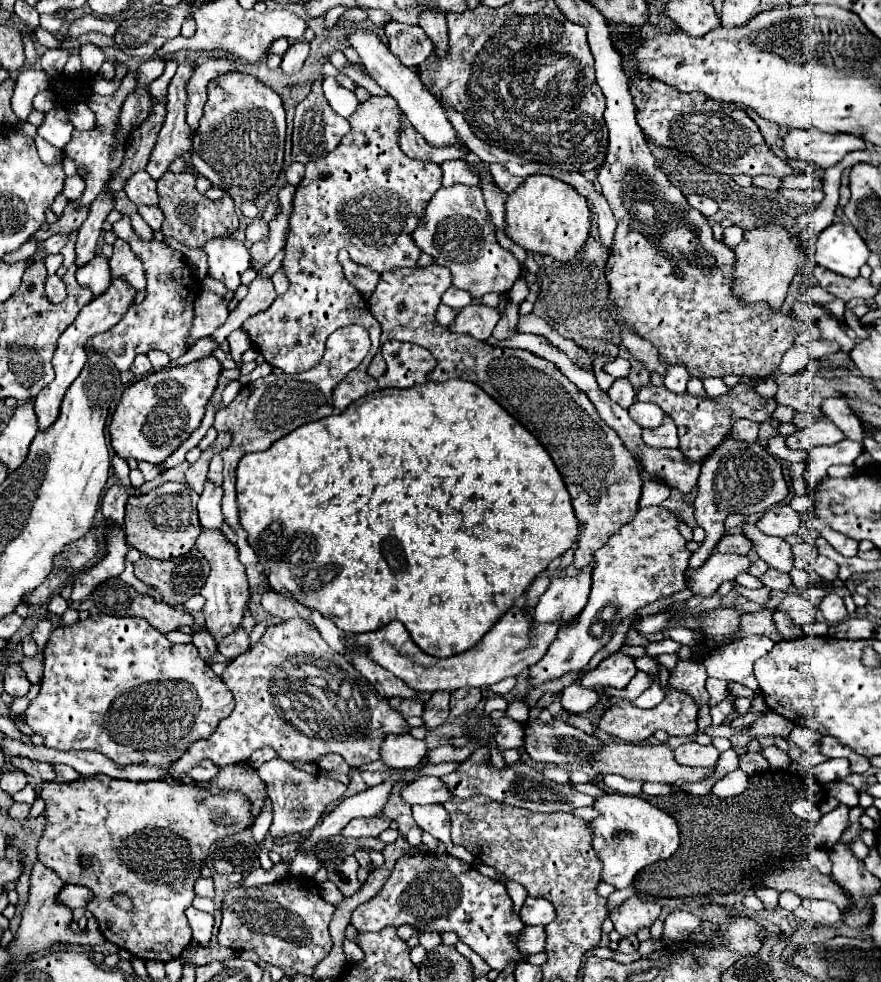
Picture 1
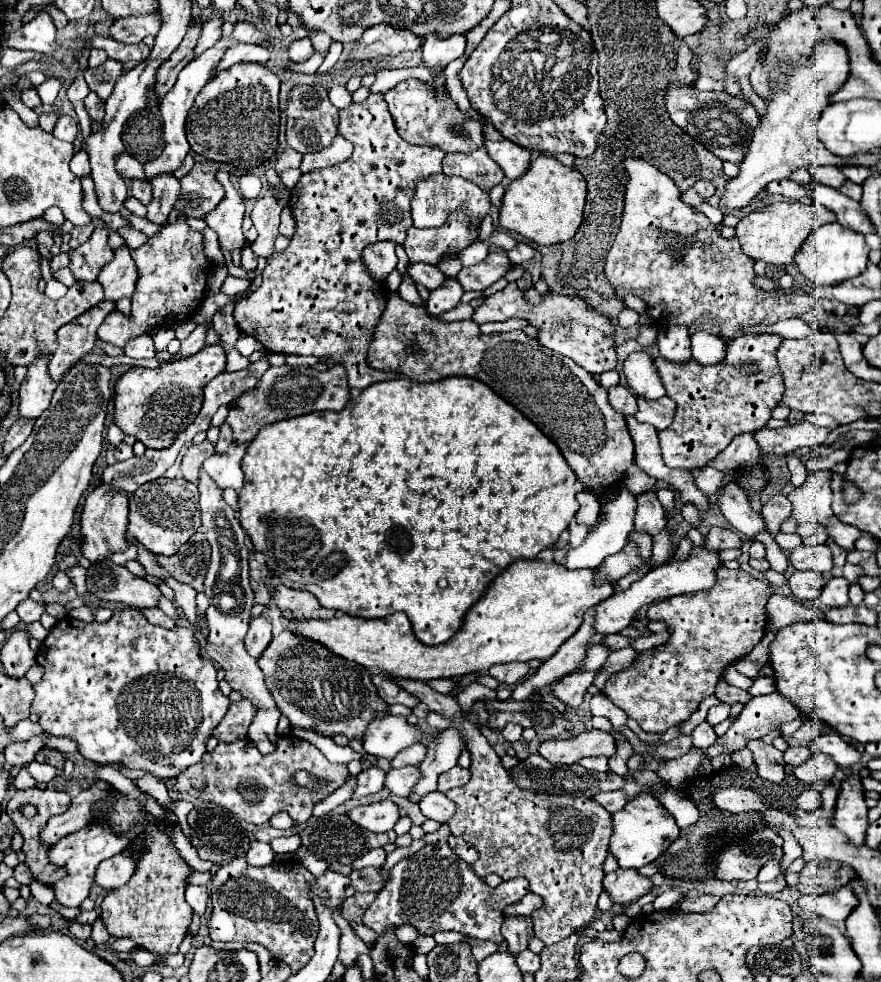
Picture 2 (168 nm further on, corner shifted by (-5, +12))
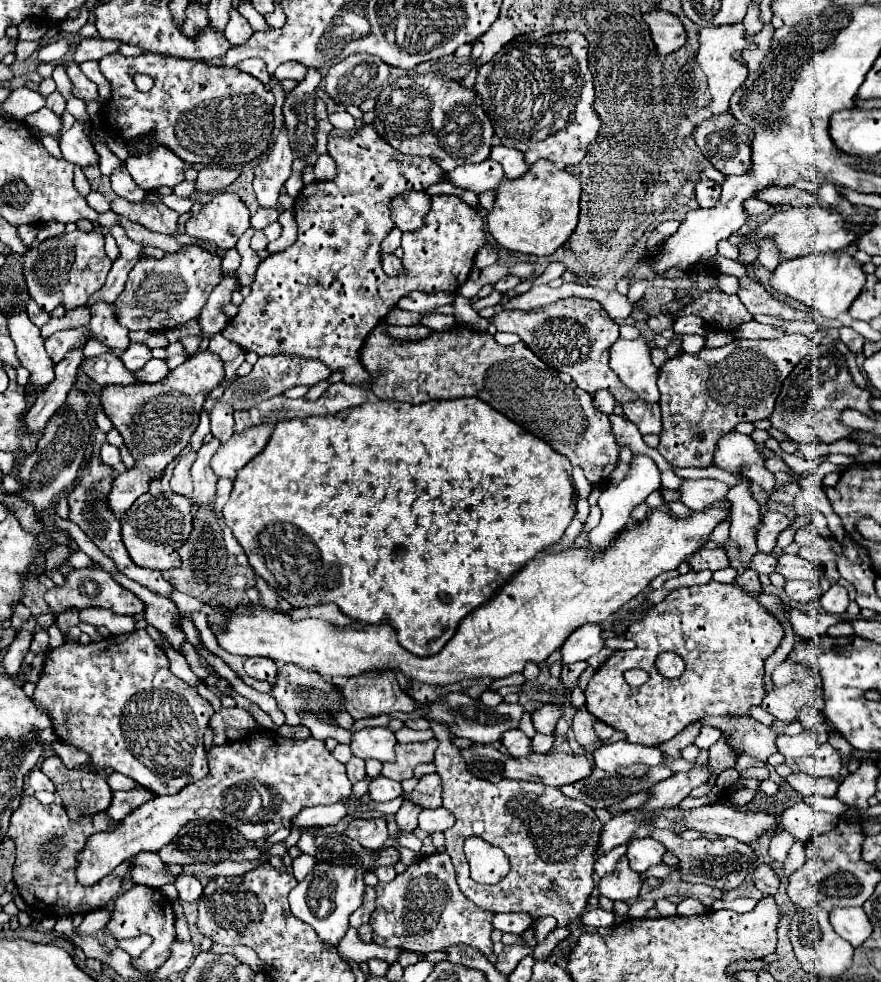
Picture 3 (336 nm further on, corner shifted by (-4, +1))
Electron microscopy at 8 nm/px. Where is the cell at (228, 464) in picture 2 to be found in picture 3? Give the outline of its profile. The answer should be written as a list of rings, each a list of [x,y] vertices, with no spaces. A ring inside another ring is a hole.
[[[275,421],[259,425],[259,427],[247,427],[241,433],[233,433],[227,443],[223,443],[217,453],[211,459],[211,467],[219,477],[235,479],[235,473],[247,465],[257,453],[263,451],[267,445],[271,433],[273,433]]]

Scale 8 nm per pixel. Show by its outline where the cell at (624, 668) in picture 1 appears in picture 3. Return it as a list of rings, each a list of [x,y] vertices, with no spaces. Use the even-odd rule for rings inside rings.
[[[545,703],[541,709],[533,713],[533,727],[537,733],[551,735],[555,731],[557,721],[561,719],[561,705],[559,703]]]

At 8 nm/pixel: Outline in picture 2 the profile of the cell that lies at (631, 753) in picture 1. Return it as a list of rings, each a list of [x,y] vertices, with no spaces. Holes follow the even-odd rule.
[[[586,730],[572,738],[552,738],[538,746],[538,754],[552,764],[574,764],[586,756],[616,756],[616,740],[604,730]]]

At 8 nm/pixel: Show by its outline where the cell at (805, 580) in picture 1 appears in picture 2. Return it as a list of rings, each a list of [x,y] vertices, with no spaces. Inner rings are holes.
[[[780,531],[774,536],[774,540],[776,540],[779,546],[784,548],[786,552],[792,552],[796,546],[802,544],[802,539],[798,534],[785,534]]]

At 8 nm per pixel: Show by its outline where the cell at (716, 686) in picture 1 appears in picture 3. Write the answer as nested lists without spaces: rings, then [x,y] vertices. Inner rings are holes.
[[[733,715],[707,717],[701,723],[719,729],[727,739],[727,745],[739,755],[751,755],[765,763],[769,755],[777,753],[773,731],[753,717],[747,719],[735,719]]]

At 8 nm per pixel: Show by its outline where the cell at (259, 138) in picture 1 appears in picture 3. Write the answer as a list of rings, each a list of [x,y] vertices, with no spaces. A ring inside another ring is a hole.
[[[119,53],[105,55],[101,61],[101,73],[111,83],[111,99],[103,107],[103,115],[107,119],[109,131],[117,135],[115,123],[119,125],[119,137],[123,141],[139,141],[145,139],[151,129],[155,129],[153,139],[149,141],[153,147],[163,145],[171,149],[181,161],[193,165],[241,165],[257,159],[267,151],[267,143],[273,131],[273,103],[275,97],[271,93],[275,81],[263,85],[259,79],[239,71],[237,67],[221,67],[207,61],[183,61],[183,59],[159,59],[159,55],[139,55],[139,57],[123,57]],[[147,73],[155,79],[155,85],[149,93],[139,93],[133,85],[133,75]]]

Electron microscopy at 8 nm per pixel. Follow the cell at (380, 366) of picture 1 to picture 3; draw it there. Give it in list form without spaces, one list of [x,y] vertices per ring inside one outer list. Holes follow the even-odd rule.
[[[385,323],[377,325],[361,353],[361,363],[371,375],[381,369],[381,377],[375,379],[373,387],[379,399],[425,403],[477,395],[525,431],[547,441],[573,465],[579,465],[591,485],[603,487],[609,483],[621,447],[611,435],[607,415],[595,409],[593,397],[575,387],[569,375],[551,371],[525,343],[503,347],[493,335],[459,325],[421,341],[395,341],[385,335],[385,329]]]

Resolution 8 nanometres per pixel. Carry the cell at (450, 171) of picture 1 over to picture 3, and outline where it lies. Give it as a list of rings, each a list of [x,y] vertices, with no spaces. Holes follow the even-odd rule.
[[[485,159],[483,163],[469,163],[459,165],[455,171],[449,173],[449,181],[459,187],[473,193],[483,193],[487,189],[497,189],[503,179],[503,167],[495,163],[493,159]]]

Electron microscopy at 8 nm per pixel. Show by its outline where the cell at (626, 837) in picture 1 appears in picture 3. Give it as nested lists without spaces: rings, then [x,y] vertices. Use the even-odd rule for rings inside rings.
[[[651,837],[635,839],[635,841],[631,841],[631,845],[627,849],[629,865],[637,873],[643,873],[649,867],[659,865],[661,859],[663,859],[663,855],[665,855],[665,847],[659,841],[651,839]]]

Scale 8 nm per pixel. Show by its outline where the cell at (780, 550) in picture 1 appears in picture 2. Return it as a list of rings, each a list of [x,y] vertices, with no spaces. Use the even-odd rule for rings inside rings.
[[[726,482],[724,492],[718,500],[718,506],[720,506],[724,518],[736,528],[736,532],[748,536],[750,540],[754,540],[760,532],[768,532],[764,518],[750,508],[748,494],[744,490],[740,490],[740,486]]]

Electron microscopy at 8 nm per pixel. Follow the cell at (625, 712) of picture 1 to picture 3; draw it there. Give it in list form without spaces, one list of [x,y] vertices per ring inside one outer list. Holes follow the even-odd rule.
[[[709,581],[705,585],[681,587],[669,591],[669,595],[655,605],[643,619],[633,623],[625,637],[635,641],[637,647],[631,651],[615,651],[591,677],[585,695],[587,711],[599,721],[611,725],[615,731],[625,733],[625,741],[637,745],[661,745],[681,733],[687,725],[701,721],[707,715],[749,715],[753,705],[761,705],[765,697],[765,659],[775,653],[783,639],[781,623],[757,603],[757,593],[745,593],[735,585],[723,585]],[[663,651],[673,651],[683,657],[685,671],[677,679],[665,679],[655,667],[655,659]],[[627,669],[645,669],[649,673],[647,683],[641,687],[629,687],[623,679]]]

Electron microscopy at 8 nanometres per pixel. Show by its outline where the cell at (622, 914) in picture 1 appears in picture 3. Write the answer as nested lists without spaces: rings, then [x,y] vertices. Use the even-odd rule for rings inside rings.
[[[625,855],[617,861],[611,875],[599,881],[601,895],[613,901],[633,901],[639,895],[639,889],[641,889],[641,875],[629,867]]]

